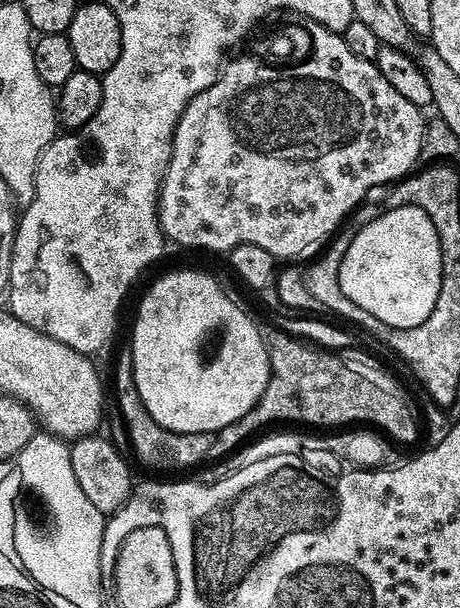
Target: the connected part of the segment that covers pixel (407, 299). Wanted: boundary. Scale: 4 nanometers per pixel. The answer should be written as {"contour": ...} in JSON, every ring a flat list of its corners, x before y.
{"contour":[[405,205,395,209,379,212,379,217,367,220,355,233,348,251,344,251,344,259,340,263,338,282,340,291,356,307,368,311,380,323,393,329,411,329,420,327,428,315,432,315,432,307,436,307,436,295,440,295,440,279,442,278,442,252,436,237,436,227,432,227,432,219,420,211,420,207]]}

